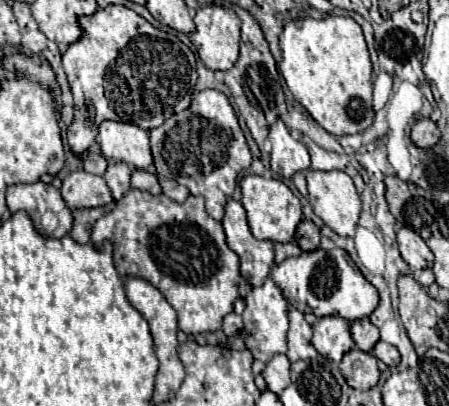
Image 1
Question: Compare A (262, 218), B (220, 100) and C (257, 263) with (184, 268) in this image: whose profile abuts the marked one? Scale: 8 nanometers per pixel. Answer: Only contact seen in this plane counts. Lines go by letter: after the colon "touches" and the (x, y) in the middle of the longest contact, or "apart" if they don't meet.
A: apart
B: touches (205, 208)
C: touches (231, 249)

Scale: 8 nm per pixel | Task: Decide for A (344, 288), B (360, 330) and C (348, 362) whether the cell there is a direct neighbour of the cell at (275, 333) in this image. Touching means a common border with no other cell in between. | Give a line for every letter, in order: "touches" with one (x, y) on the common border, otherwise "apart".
A: touches (279, 290)
B: apart
C: apart

